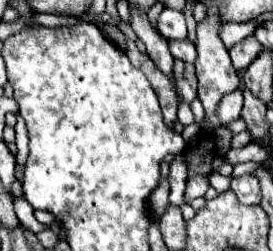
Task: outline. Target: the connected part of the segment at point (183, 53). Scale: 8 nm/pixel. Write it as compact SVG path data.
M169 40L169 50L175 58L183 60L183 62L195 62L197 52L195 52L195 44L191 40Z

